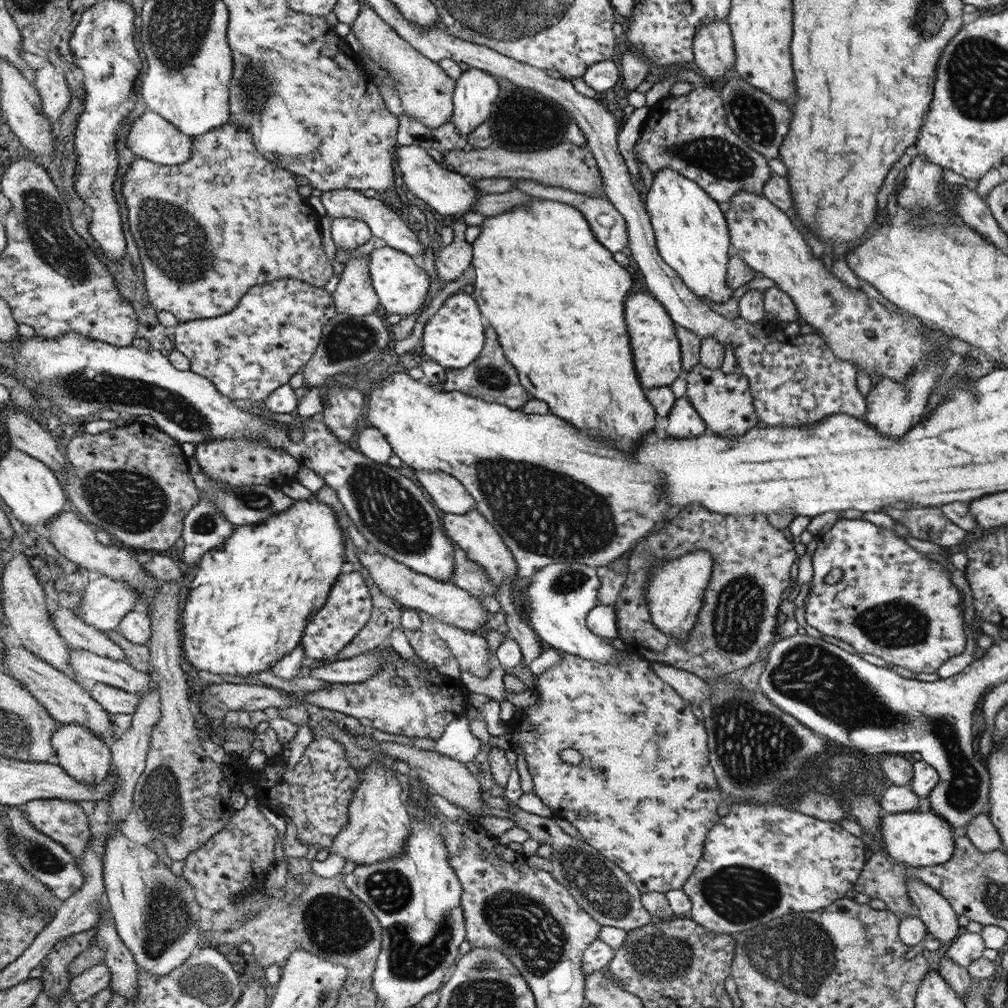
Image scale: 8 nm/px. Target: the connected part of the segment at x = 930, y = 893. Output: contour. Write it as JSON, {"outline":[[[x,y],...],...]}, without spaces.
{"outline":[[[909,878],[906,888],[912,904],[917,908],[917,916],[924,922],[927,932],[949,946],[962,930],[950,903],[920,878]]]}

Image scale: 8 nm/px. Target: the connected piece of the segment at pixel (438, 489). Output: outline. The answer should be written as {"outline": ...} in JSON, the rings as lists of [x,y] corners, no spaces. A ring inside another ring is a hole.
{"outline":[[[416,471],[416,480],[426,488],[434,499],[434,504],[448,514],[466,514],[476,506],[475,498],[466,487],[447,472]]]}

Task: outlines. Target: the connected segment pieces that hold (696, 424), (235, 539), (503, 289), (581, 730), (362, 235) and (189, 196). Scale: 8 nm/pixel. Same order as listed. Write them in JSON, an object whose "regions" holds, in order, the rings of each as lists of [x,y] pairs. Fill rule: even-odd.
{"regions":[[[[686,396],[677,398],[673,411],[669,413],[666,434],[680,438],[696,438],[707,429],[706,423],[700,418]]],[[[312,498],[296,500],[288,510],[279,512],[264,522],[236,526],[233,534],[226,539],[225,543],[202,555],[202,558],[197,562],[196,576],[190,582],[188,590],[185,591],[180,618],[184,625],[184,628],[182,628],[182,647],[184,647],[184,657],[186,657],[188,663],[199,671],[206,670],[210,674],[222,677],[246,677],[268,670],[274,667],[284,656],[290,655],[304,638],[305,629],[312,622],[314,614],[321,611],[321,608],[326,604],[329,592],[332,590],[333,584],[337,582],[336,578],[340,576],[340,570],[342,570],[342,564],[344,564],[344,550],[346,550],[344,539],[342,530],[338,528],[336,516],[330,510],[330,506],[312,502]]],[[[536,199],[532,200],[530,204],[512,208],[504,214],[486,217],[479,226],[481,232],[472,244],[473,264],[470,273],[474,285],[473,295],[481,305],[482,316],[486,317],[488,326],[496,329],[501,347],[506,348],[505,356],[509,359],[510,364],[514,365],[514,368],[518,368],[521,384],[535,399],[544,401],[554,416],[562,416],[562,420],[570,420],[570,424],[574,424],[582,430],[590,430],[592,434],[600,434],[606,440],[614,440],[624,450],[632,450],[632,446],[636,442],[640,442],[640,438],[644,434],[654,430],[657,410],[654,409],[648,396],[644,396],[644,392],[642,392],[642,384],[637,377],[630,337],[625,323],[625,300],[632,288],[630,274],[614,262],[612,252],[597,239],[597,235],[590,228],[589,221],[585,219],[585,215],[568,204],[554,200]]],[[[566,651],[560,652],[560,662],[537,676],[534,692],[537,695],[537,704],[521,707],[515,711],[514,717],[506,723],[511,730],[512,749],[522,748],[528,770],[533,778],[533,793],[537,794],[546,806],[553,810],[554,816],[567,820],[580,833],[582,841],[593,845],[604,856],[613,861],[616,866],[624,868],[633,883],[641,893],[660,892],[668,893],[670,890],[682,889],[690,875],[697,868],[700,856],[704,854],[704,844],[708,832],[718,822],[724,810],[721,804],[722,795],[717,783],[712,762],[709,760],[709,735],[706,724],[692,714],[692,708],[670,685],[654,673],[651,663],[636,655],[626,656],[624,661],[613,664],[602,664],[598,661],[585,660]],[[565,749],[577,750],[582,755],[582,762],[578,765],[566,764],[559,756]]],[[[332,218],[331,235],[338,249],[350,250],[350,254],[358,253],[358,246],[366,244],[372,238],[372,229],[364,220],[357,218]]],[[[230,122],[215,128],[206,135],[194,137],[192,158],[184,164],[165,166],[136,157],[134,162],[130,164],[126,176],[124,176],[121,192],[127,209],[125,218],[130,222],[130,230],[132,230],[133,239],[136,241],[140,258],[142,258],[141,264],[145,275],[147,295],[157,312],[162,312],[162,310],[172,312],[179,322],[209,319],[225,315],[227,312],[236,309],[245,294],[261,283],[266,284],[282,278],[292,278],[320,288],[326,286],[328,278],[332,278],[332,264],[328,260],[329,256],[326,256],[324,236],[320,236],[320,230],[316,232],[320,214],[310,207],[307,198],[300,196],[298,187],[296,176],[292,172],[266,160],[254,145],[253,137],[248,132],[244,132],[242,127]]]]}

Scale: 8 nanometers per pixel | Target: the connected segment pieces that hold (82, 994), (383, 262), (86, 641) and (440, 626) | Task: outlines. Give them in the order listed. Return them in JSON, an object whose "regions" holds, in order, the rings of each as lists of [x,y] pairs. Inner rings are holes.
{"regions":[[[[105,962],[98,963],[87,968],[81,975],[70,979],[68,994],[72,995],[75,1001],[80,1002],[109,988],[110,984],[111,972],[108,965]]],[[[379,244],[368,257],[373,285],[378,291],[378,296],[381,297],[382,306],[387,310],[386,314],[399,314],[401,316],[414,314],[422,306],[422,302],[428,294],[428,288],[430,288],[429,274],[412,260],[409,253],[400,252],[386,244]]],[[[59,607],[51,614],[58,635],[66,641],[70,649],[88,650],[97,656],[126,662],[126,654],[120,645],[114,643],[107,634],[84,624],[70,609]]],[[[433,617],[430,618],[426,628],[440,635],[440,638],[446,642],[446,646],[458,660],[460,670],[470,672],[479,679],[486,679],[490,675],[493,670],[488,666],[490,648],[484,635],[464,631]]]]}

